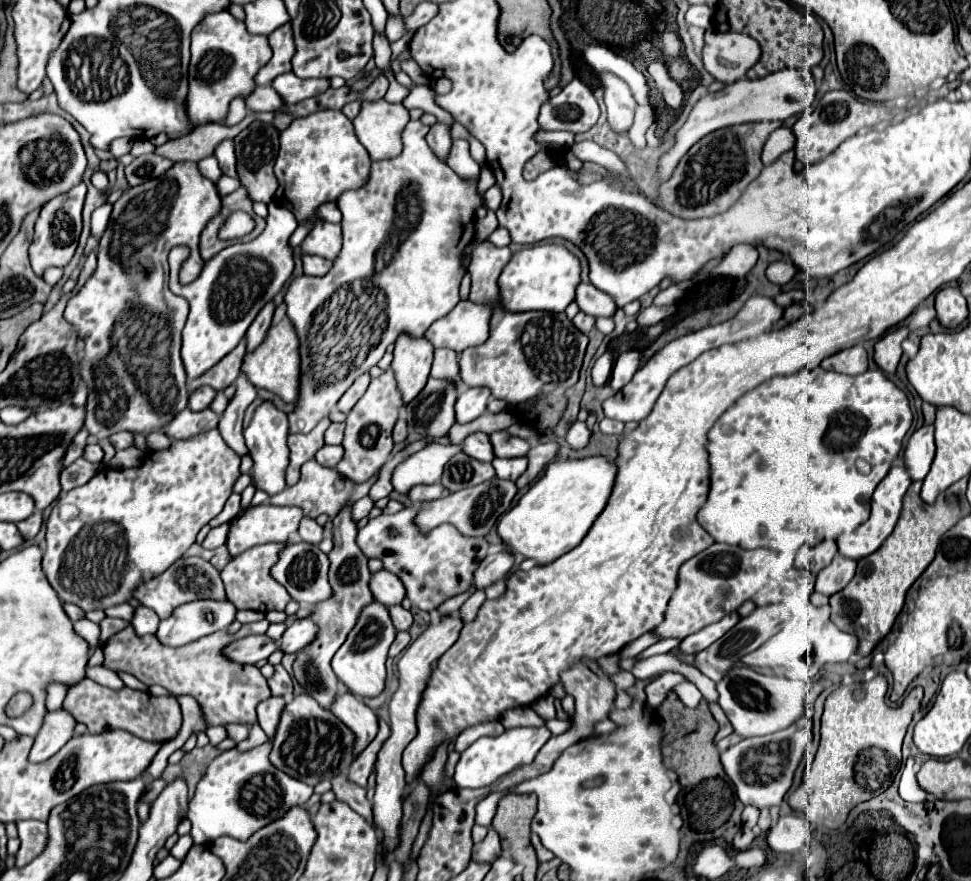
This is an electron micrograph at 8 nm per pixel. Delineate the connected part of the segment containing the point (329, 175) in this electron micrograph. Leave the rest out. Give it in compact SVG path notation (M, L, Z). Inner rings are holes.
M323 110L295 118L281 132L281 146L275 159L275 176L279 182L275 202L291 204L295 218L303 222L315 214L321 202L337 200L341 192L363 186L369 176L369 166L371 158L343 112Z

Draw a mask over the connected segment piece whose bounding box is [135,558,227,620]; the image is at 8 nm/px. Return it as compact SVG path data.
M179 558L161 576L139 586L135 590L135 598L143 606L155 610L155 614L163 620L167 616L171 616L173 608L177 608L179 604L187 604L191 600L227 600L227 594L225 594L223 580L221 580L219 572L207 560L203 560L203 558Z

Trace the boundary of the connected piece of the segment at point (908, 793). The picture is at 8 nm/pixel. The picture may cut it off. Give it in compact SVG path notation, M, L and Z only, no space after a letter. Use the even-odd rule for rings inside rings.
M911 760L905 764L899 790L901 790L901 798L907 800L907 802L923 802L925 800L925 790L921 790L915 782L915 770L913 770Z

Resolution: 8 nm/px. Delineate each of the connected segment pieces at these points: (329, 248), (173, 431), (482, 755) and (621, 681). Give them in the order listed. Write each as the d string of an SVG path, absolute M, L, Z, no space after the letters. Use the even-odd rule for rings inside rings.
M315 222L311 234L301 244L303 252L315 254L327 260L335 260L339 256L339 248L343 244L341 226L339 224L327 224L327 222Z
M185 408L179 412L169 426L165 426L165 434L175 440L189 440L189 436L197 436L199 432L209 432L211 428L217 428L219 416L213 410L203 412L191 412Z
M545 726L543 728L511 728L511 730L505 730L501 736L479 738L461 754L461 760L455 766L455 776L453 776L455 784L459 788L489 786L507 770L513 770L521 764L529 764L549 738L551 738L551 732Z
M622 671L613 675L611 680L615 684L617 690L627 690L636 682L636 678L633 674L627 671Z

